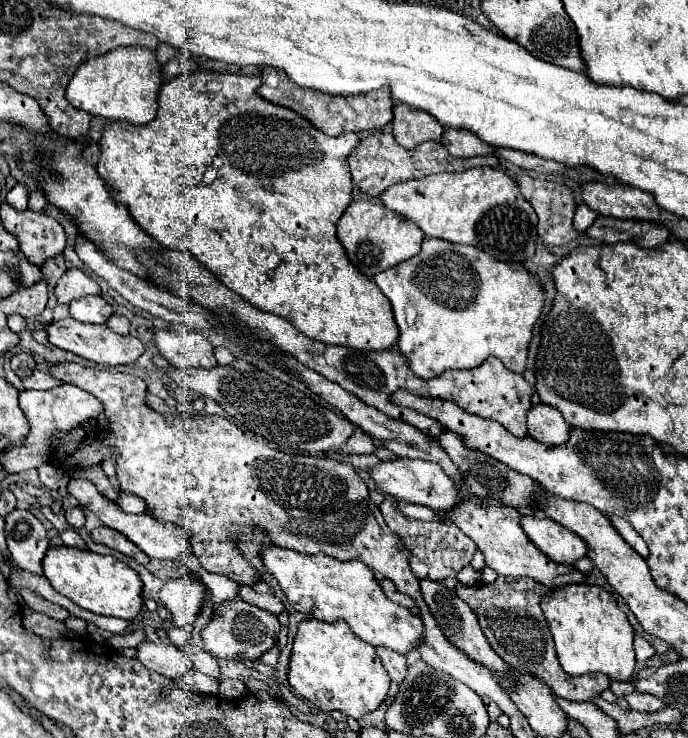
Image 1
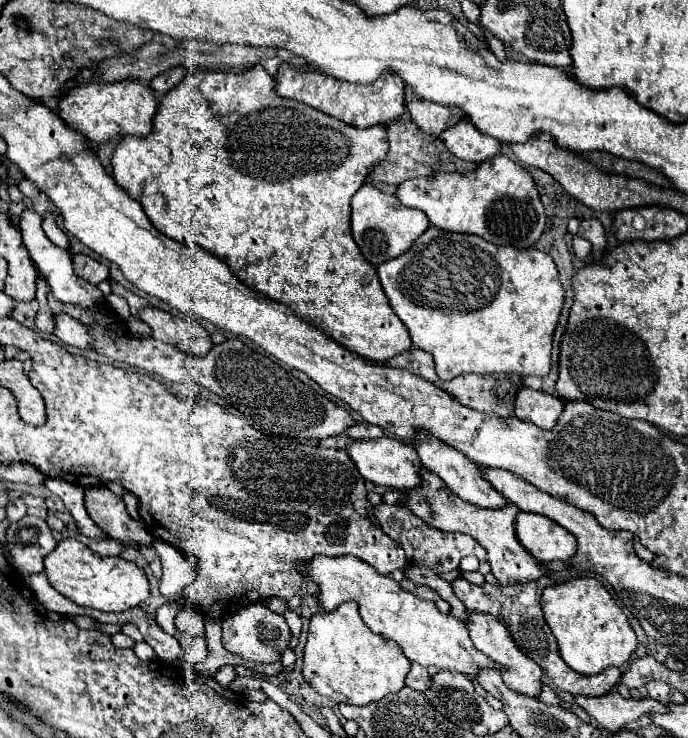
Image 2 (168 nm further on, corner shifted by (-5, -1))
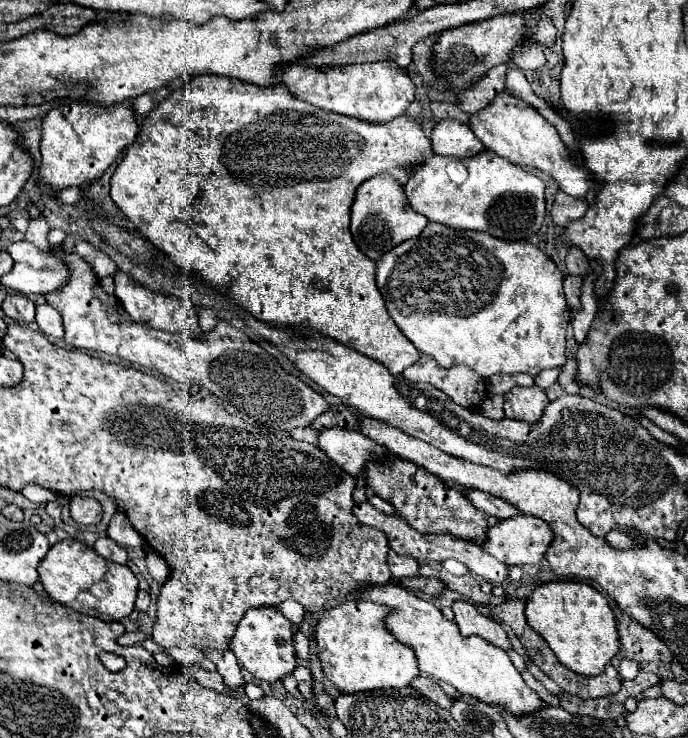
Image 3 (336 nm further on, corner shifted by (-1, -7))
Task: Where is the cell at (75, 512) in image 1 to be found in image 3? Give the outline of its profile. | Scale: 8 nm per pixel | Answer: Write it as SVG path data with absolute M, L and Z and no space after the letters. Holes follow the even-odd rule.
M116 512L110 521L107 535L116 543L125 547L142 547L145 540L130 526L122 513Z

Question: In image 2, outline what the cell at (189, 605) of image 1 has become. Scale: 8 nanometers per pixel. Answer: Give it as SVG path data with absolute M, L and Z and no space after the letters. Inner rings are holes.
M162 540L154 542L154 548L158 550L160 562L162 562L162 578L160 578L160 594L170 600L176 602L180 606L184 606L184 590L188 584L192 584L196 580L197 569L196 564L192 560L188 560L188 556Z

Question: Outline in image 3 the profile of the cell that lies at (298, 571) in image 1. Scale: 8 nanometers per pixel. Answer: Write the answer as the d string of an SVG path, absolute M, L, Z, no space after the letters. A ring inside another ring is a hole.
M394 584L364 588L356 598L372 600L376 604L386 604L392 608L388 618L384 620L386 628L400 642L404 640L404 644L410 644L414 648L420 672L426 672L436 680L448 682L458 692L474 696L480 702L500 706L502 710L518 718L534 714L546 706L546 702L526 686L520 672L514 668L514 664L502 648L496 648L494 644L480 640L480 636L464 636L458 630L456 622L446 620L432 602L422 600L416 594Z

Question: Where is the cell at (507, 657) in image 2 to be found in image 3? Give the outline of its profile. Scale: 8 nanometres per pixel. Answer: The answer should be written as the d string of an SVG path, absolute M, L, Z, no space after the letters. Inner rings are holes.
M456 600L452 604L452 612L456 616L456 624L460 626L460 630L466 636L478 634L484 640L488 640L488 642L492 642L492 644L496 644L496 646L500 646L504 650L512 648L512 644L510 644L506 632L502 630L502 626L496 620L492 620L492 618L484 616L482 612L478 612L478 608L472 602Z

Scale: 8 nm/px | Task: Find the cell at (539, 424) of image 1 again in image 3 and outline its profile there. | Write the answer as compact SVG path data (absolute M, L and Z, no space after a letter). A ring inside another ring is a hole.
M514 386L510 392L504 394L504 416L518 418L524 422L540 420L548 398L540 386Z

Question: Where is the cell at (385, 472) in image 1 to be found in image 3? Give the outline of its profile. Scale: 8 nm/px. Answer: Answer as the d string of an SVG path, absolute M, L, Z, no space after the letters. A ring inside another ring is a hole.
M324 428L318 434L318 448L344 472L358 476L370 460L388 458L386 450L356 430Z

